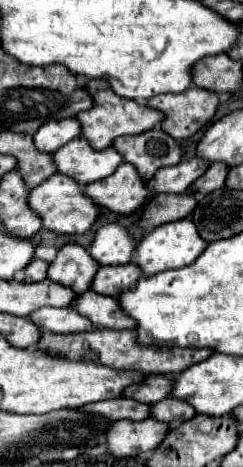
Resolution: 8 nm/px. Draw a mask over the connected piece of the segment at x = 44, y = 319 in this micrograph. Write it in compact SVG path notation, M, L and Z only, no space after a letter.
M41 307L35 313L31 313L27 319L31 319L31 323L35 323L41 331L45 327L47 331L53 333L81 333L81 331L95 329L89 319L85 319L71 307L63 307L63 309Z

